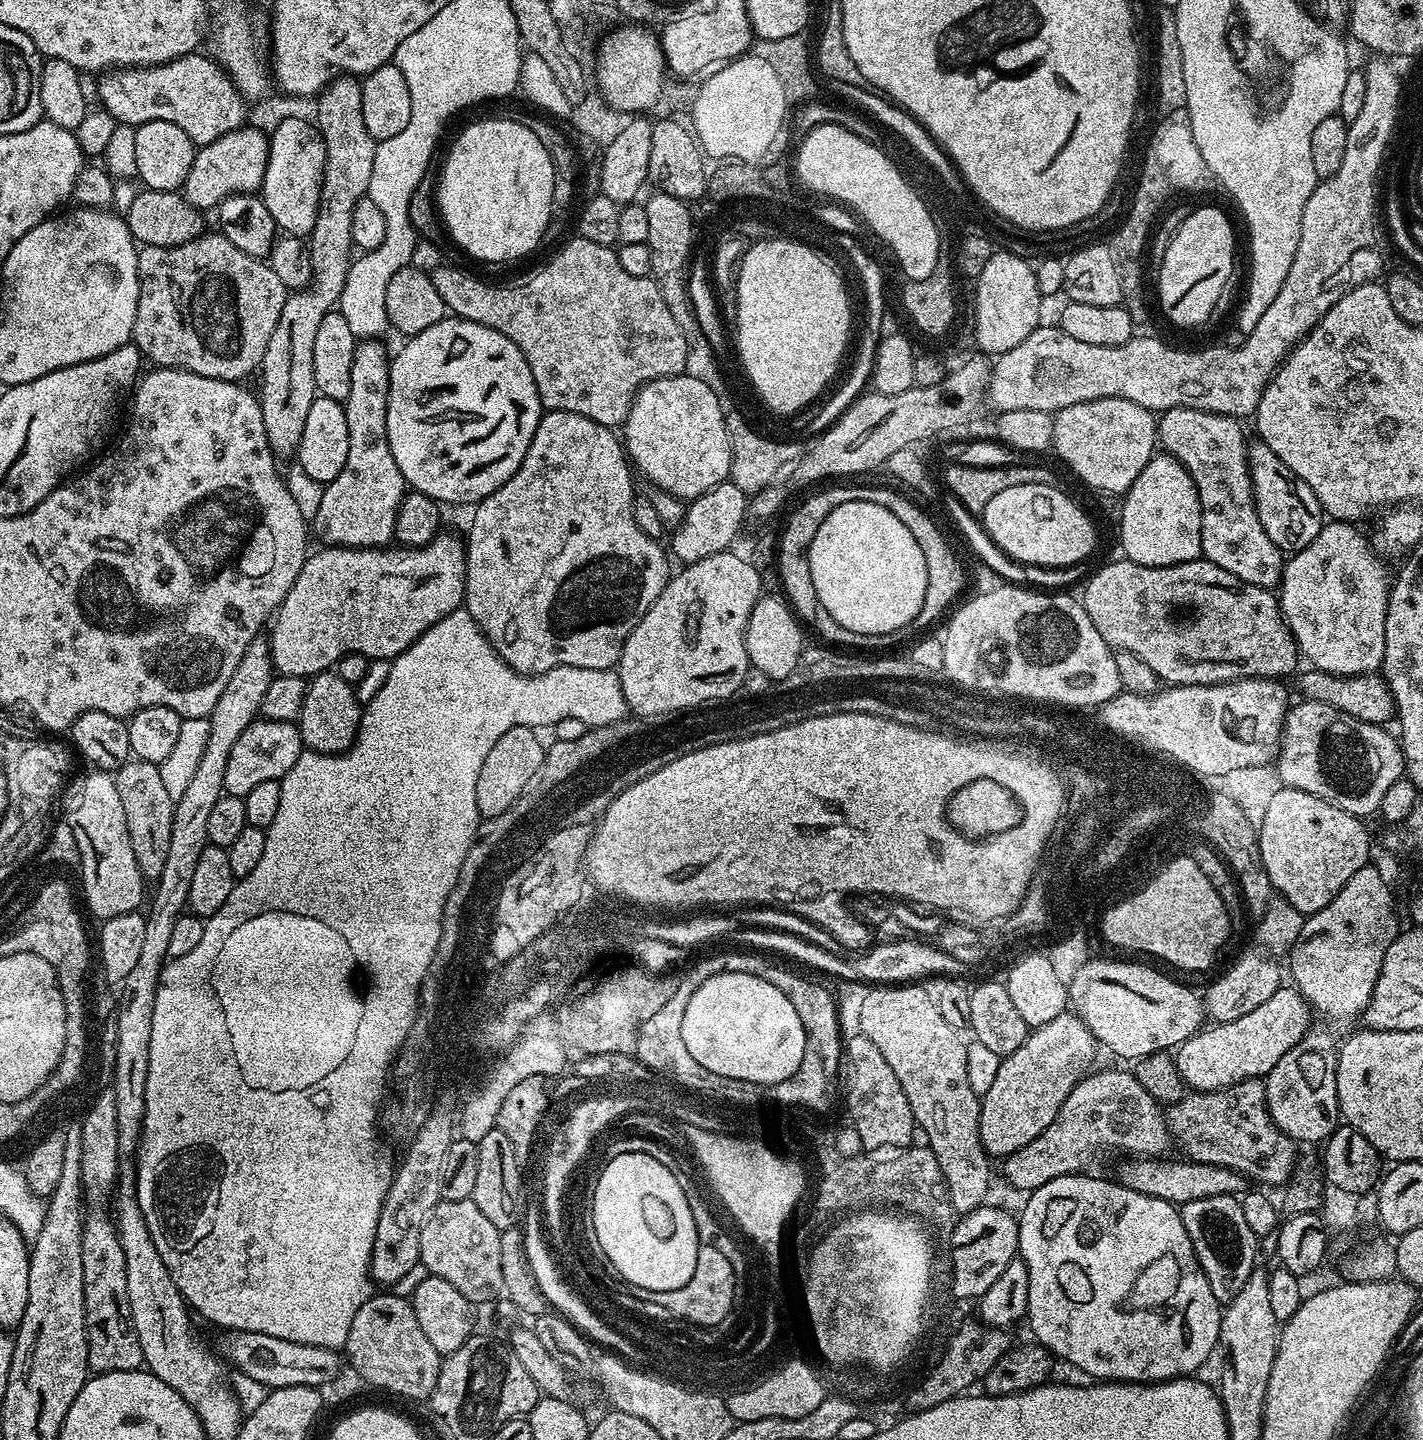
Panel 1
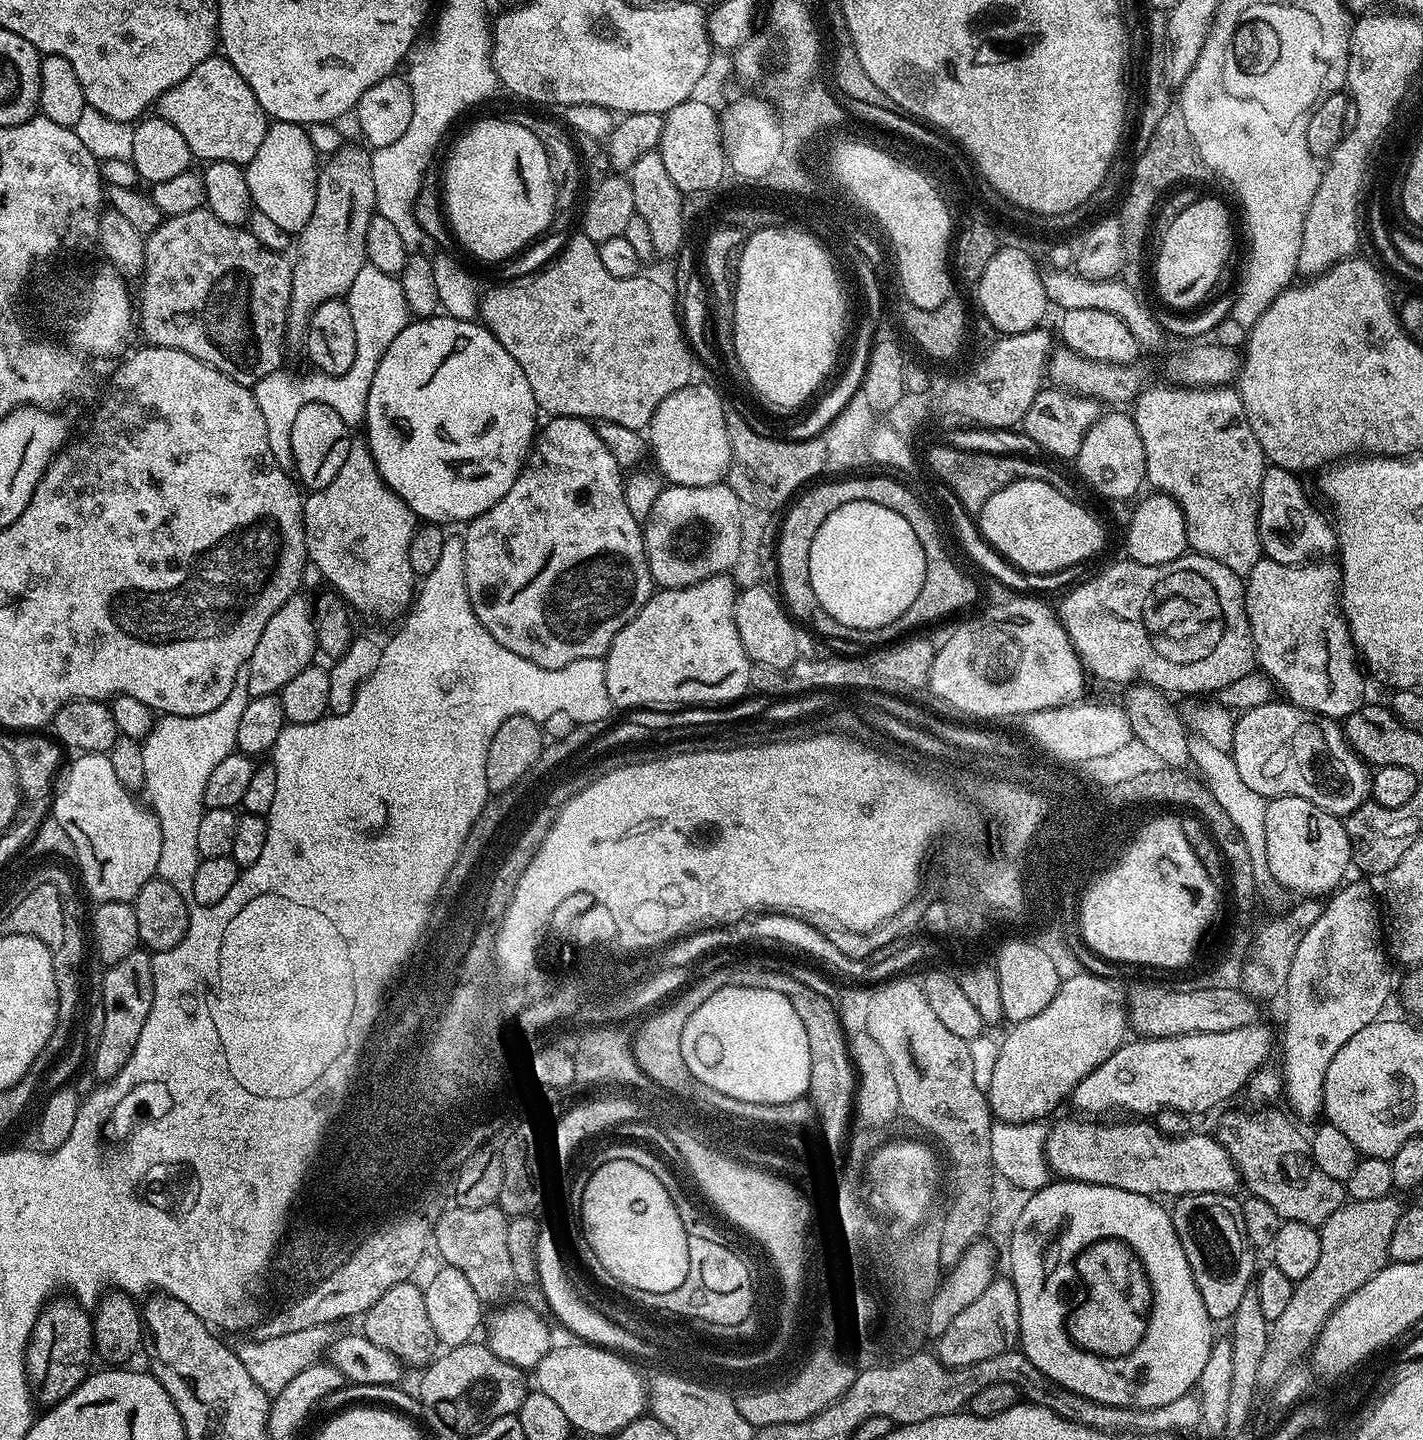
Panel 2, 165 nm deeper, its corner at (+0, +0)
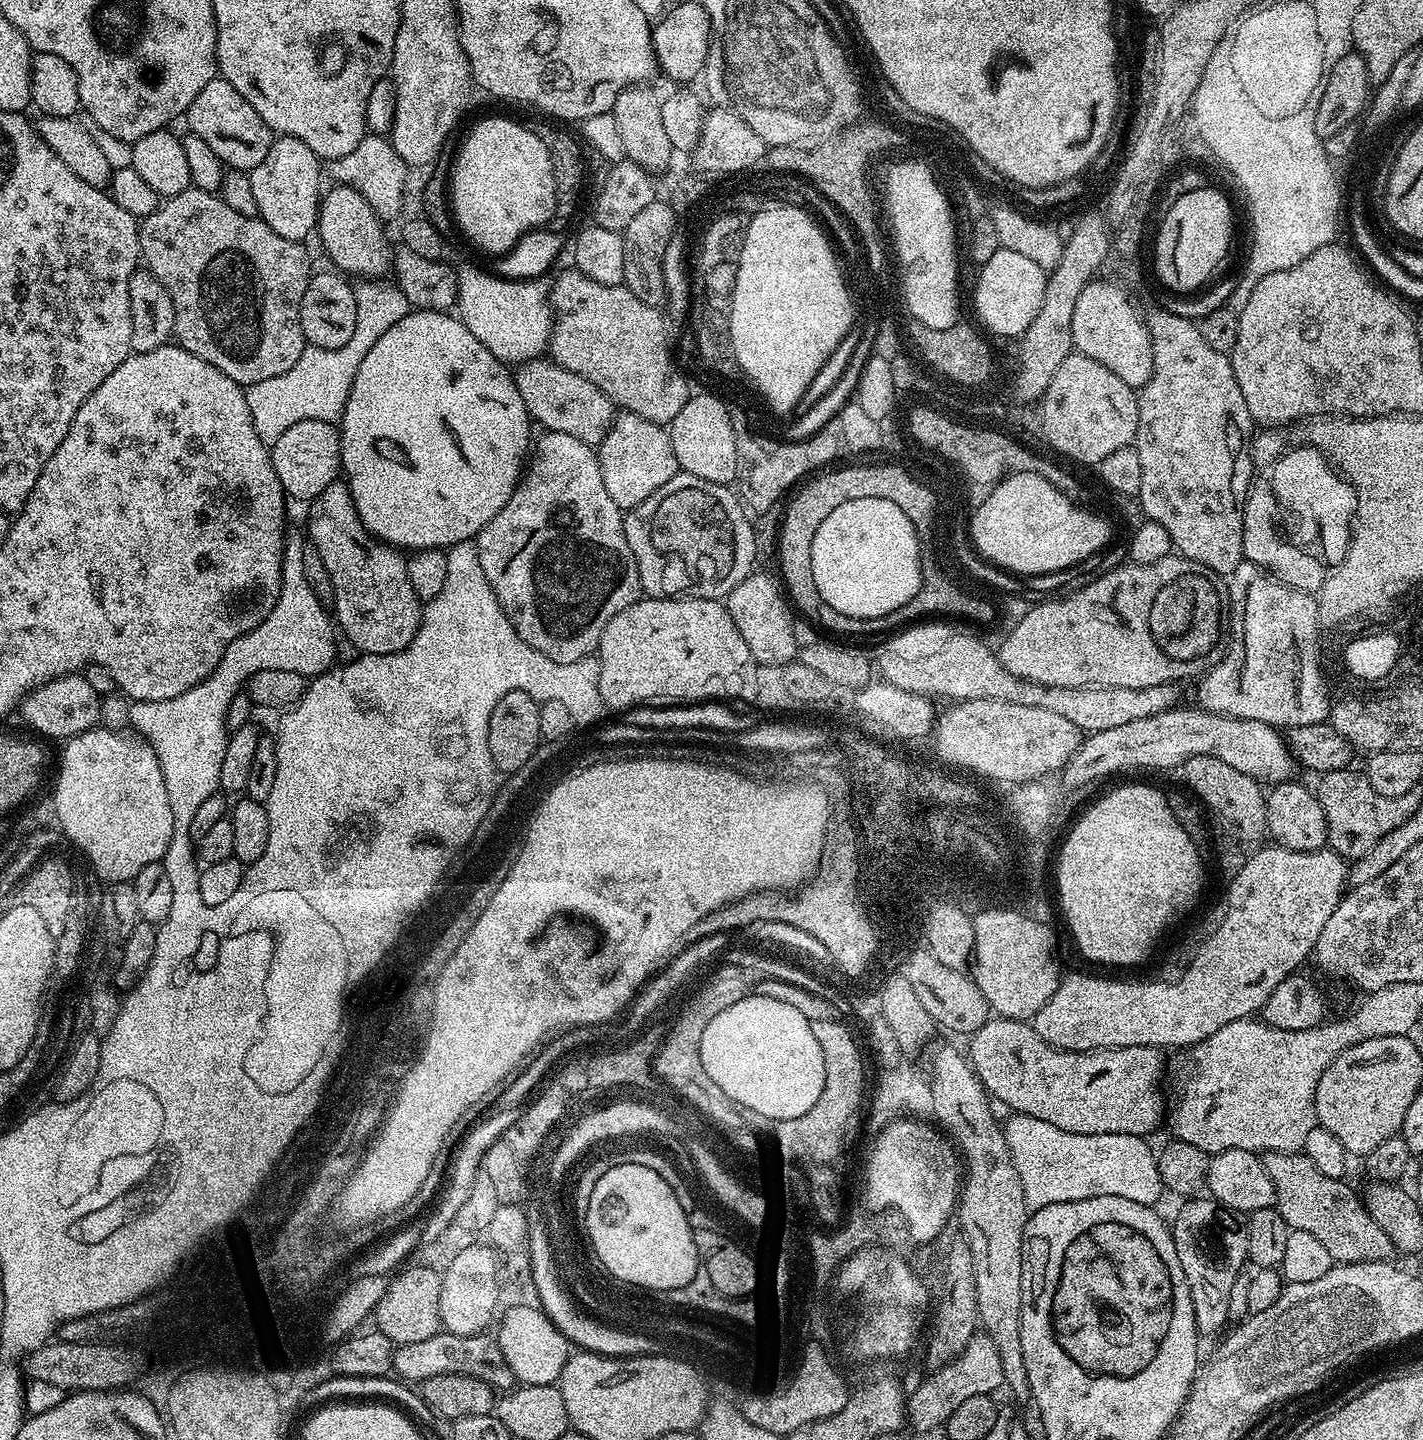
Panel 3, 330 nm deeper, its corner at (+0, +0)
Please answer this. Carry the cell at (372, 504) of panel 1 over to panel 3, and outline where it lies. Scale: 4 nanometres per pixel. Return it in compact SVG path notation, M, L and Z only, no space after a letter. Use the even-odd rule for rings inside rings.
M337 482L326 486L322 494L318 494L307 505L308 532L307 539L317 548L319 557L330 576L333 594L330 601L334 609L334 620L342 633L343 639L353 645L360 654L394 654L406 646L414 638L422 619L422 601L414 594L414 586L410 586L408 562L405 553L391 544L377 540L369 534L362 518L358 518L358 510L352 501L347 483Z

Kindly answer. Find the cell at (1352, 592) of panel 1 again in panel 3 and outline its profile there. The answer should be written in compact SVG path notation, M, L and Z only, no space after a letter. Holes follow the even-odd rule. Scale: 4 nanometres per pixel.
M1242 563L1232 571L1231 576L1226 580L1226 604L1230 609L1230 628L1236 633L1231 633L1226 644L1224 657L1219 664L1212 665L1207 672L1199 677L1200 685L1196 688L1195 703L1206 712L1217 712L1223 716L1233 716L1243 720L1253 720L1254 722L1266 722L1277 730L1291 730L1298 726L1310 726L1311 724L1322 724L1329 719L1330 693L1326 683L1325 673L1322 671L1322 645L1320 642L1320 606L1317 597L1311 592L1300 591L1296 588L1288 587L1273 578L1267 571L1257 566L1257 564Z

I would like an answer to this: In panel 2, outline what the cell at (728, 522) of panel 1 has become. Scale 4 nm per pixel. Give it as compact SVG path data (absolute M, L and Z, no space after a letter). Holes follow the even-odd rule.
M727 483L689 488L681 484L666 486L662 494L658 494L658 502L654 502L654 510L650 510L647 520L642 524L644 549L648 555L653 581L661 589L689 588L701 584L703 580L708 580L712 576L731 573L738 562L744 533L740 511L742 511L740 500Z

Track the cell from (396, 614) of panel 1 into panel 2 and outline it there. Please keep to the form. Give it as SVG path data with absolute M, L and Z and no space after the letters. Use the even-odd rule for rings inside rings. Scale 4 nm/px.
M293 598L287 600L266 622L266 630L262 630L262 638L258 638L258 646L254 646L254 654L250 654L246 665L248 677L248 694L254 696L275 696L303 668L313 663L312 655L317 655L316 632L313 624L313 609L309 601Z

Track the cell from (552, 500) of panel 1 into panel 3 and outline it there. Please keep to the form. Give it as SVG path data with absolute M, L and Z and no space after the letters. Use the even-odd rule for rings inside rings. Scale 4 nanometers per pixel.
M545 431L543 435L544 437L537 444L535 441L534 455L527 461L514 494L510 494L506 506L502 506L502 510L498 510L498 514L494 514L494 518L490 518L486 526L482 526L480 533L474 537L474 543L478 550L478 558L482 562L482 570L486 573L486 582L490 582L502 610L510 618L514 630L518 630L522 642L526 642L526 646L534 646L538 654L546 654L546 658L554 658L554 662L573 664L593 655L599 649L602 630L606 630L606 622L610 622L614 614L626 610L641 599L642 589L638 578L638 562L634 562L634 550L630 550L630 542L626 542L625 513L614 502L614 498L610 498L610 493L606 491L606 482L602 482L597 449L578 438L573 438L570 434Z

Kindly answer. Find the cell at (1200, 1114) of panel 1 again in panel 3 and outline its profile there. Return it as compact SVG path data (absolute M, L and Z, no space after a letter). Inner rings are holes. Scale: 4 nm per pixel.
M1266 1152L1262 1159L1270 1182L1274 1182L1276 1203L1274 1207L1282 1214L1291 1230L1306 1230L1314 1234L1330 1253L1336 1264L1361 1264L1362 1262L1391 1261L1397 1255L1396 1248L1386 1238L1364 1209L1363 1199L1344 1180L1326 1178L1314 1170L1314 1162L1300 1152Z

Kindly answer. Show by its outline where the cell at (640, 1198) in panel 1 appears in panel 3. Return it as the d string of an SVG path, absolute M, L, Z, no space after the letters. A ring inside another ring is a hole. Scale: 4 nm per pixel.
M625 1165L615 1168L596 1193L590 1194L589 1227L596 1240L598 1254L604 1256L604 1264L610 1265L612 1272L624 1274L627 1280L644 1280L647 1288L658 1286L661 1289L686 1286L688 1275L695 1269L693 1261L697 1258L692 1228L688 1225L688 1214L684 1205L672 1192L670 1186L658 1173L646 1165Z

